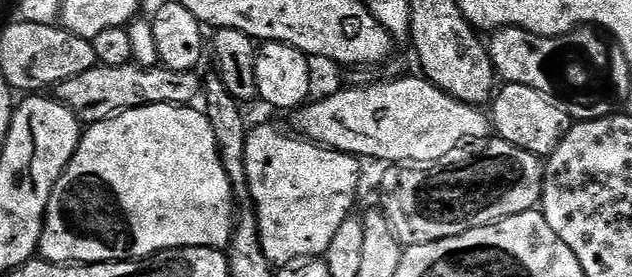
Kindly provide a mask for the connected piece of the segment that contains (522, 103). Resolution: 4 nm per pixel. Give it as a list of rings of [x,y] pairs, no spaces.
[[[502,83],[491,101],[492,108],[491,128],[496,139],[506,140],[511,146],[519,146],[519,150],[527,150],[542,158],[549,157],[557,149],[571,127],[569,115],[559,110],[555,102],[547,102],[543,94],[531,90],[531,86]]]

